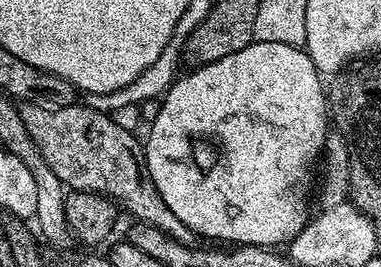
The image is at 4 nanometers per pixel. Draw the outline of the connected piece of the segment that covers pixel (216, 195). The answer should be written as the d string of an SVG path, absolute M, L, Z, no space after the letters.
M255 40L244 51L236 51L236 55L228 55L211 65L202 66L178 79L171 87L168 99L162 106L162 117L158 117L158 129L154 129L154 141L144 142L144 168L150 174L156 191L164 199L168 211L189 227L191 234L203 233L206 237L215 237L218 243L233 243L239 245L265 245L267 247L282 247L293 241L294 236L311 220L310 184L315 184L318 156L321 140L319 128L326 121L328 93L324 88L323 78L318 72L318 66L312 63L305 48L288 43L268 43Z

